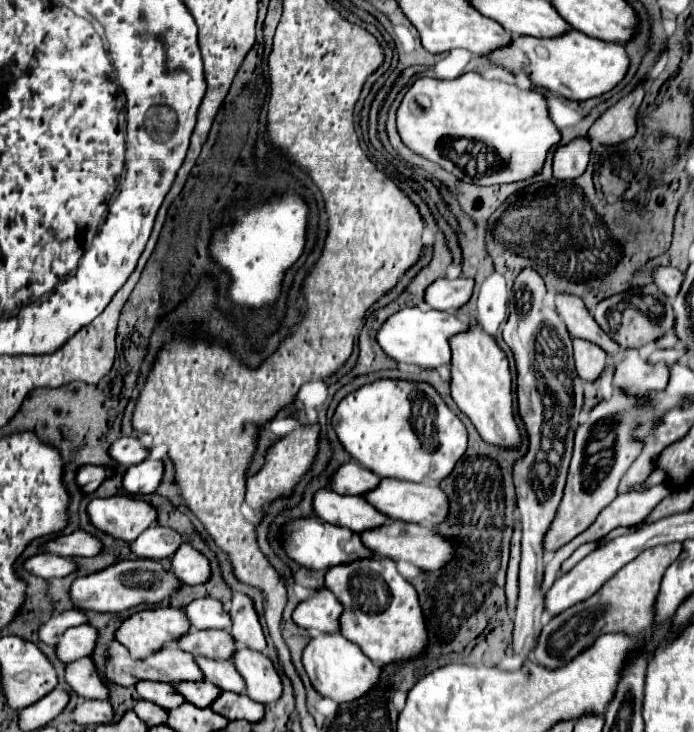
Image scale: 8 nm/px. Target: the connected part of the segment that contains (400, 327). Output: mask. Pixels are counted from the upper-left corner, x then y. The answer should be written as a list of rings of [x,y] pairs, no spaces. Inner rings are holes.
[[[414,306],[414,308],[402,308],[396,314],[388,316],[386,322],[380,326],[380,330],[376,332],[376,342],[396,362],[416,364],[422,368],[440,368],[450,364],[448,338],[458,332],[464,332],[466,328],[468,326],[462,324],[450,312],[438,312],[432,308]]]

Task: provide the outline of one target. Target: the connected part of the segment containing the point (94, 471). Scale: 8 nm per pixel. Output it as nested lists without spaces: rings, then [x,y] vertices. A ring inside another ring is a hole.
[[[86,464],[86,466],[78,468],[78,472],[76,472],[76,484],[78,484],[80,490],[84,490],[84,494],[90,494],[110,474],[112,472],[108,468],[104,468],[104,466],[90,466],[90,464]]]

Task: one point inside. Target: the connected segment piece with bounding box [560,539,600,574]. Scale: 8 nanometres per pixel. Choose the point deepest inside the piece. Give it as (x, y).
(582, 551)

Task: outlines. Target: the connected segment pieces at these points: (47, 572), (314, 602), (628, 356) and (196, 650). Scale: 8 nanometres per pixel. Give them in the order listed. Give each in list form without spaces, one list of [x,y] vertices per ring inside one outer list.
[[[36,554],[24,560],[24,570],[40,578],[62,578],[76,568],[72,558],[62,558],[56,554]]]
[[[318,588],[310,598],[302,600],[292,620],[302,628],[314,628],[318,632],[336,632],[338,630],[338,616],[342,608],[336,596],[328,588]]]
[[[624,350],[624,358],[616,368],[614,386],[626,394],[646,394],[650,390],[662,390],[668,384],[668,366],[648,364],[638,350]]]
[[[190,630],[178,638],[178,646],[194,656],[230,660],[236,644],[226,630]]]

